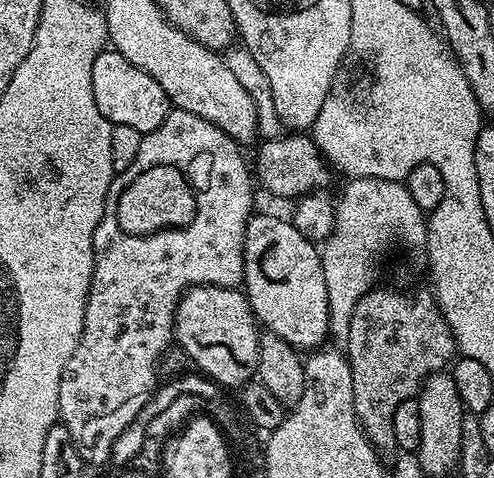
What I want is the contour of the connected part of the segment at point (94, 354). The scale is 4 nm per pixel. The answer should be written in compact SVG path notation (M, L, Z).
M172 108L165 115L165 123L157 127L157 131L143 134L141 148L137 150L137 156L133 163L125 167L125 171L116 173L111 179L111 186L105 199L105 211L101 215L101 223L97 223L97 231L93 231L93 279L89 287L89 295L85 303L85 319L83 330L79 336L79 346L75 348L75 354L65 363L65 371L61 375L61 395L59 396L59 421L73 435L75 446L84 455L90 455L93 451L93 443L97 440L97 431L94 429L94 420L100 416L112 412L128 397L134 397L135 393L142 392L147 386L156 388L157 366L159 358L172 344L175 336L175 312L179 306L179 299L194 285L216 285L226 289L234 289L243 283L243 244L245 243L245 231L249 219L253 215L255 205L255 189L253 173L249 168L249 161L243 158L244 150L238 141L234 141L221 127L209 123L209 119L201 119L201 115L193 115L193 111L181 111Z

